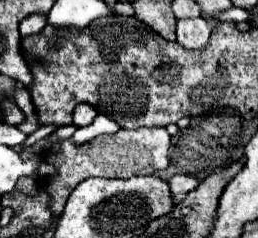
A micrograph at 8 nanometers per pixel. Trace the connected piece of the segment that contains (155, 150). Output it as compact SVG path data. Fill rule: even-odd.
M139 127L135 131L119 129L117 133L109 137L95 137L93 141L87 141L83 147L75 147L71 139L53 143L49 151L43 153L45 161L51 161L57 167L57 175L49 177L49 183L43 183L49 195L53 197L53 217L59 217L63 213L65 201L69 199L71 191L87 177L121 177L129 179L133 175L153 175L153 171L167 169L169 165L169 147L171 147L171 135L165 127Z

